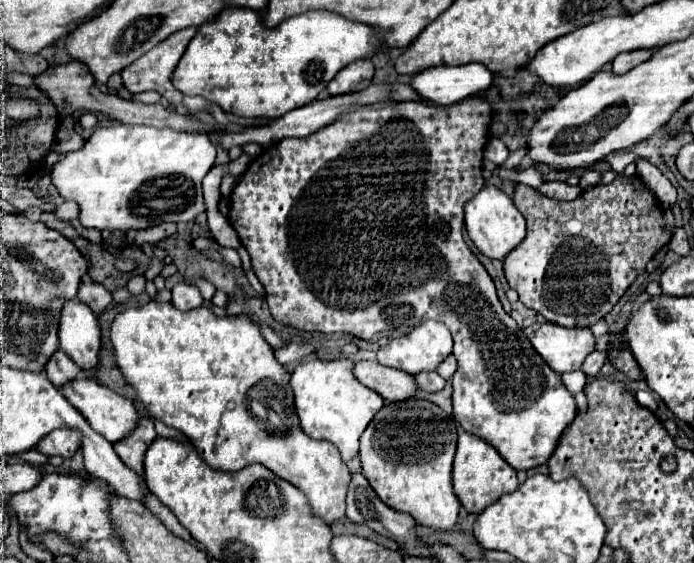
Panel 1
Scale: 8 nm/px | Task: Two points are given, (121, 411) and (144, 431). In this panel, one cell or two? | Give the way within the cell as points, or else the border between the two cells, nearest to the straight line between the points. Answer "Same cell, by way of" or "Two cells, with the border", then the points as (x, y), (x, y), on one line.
Two cells, with the border (113, 445), (131, 433), (140, 417)

